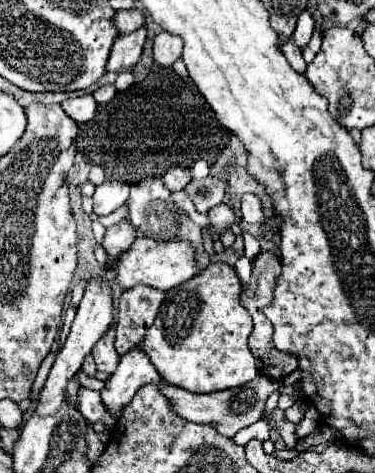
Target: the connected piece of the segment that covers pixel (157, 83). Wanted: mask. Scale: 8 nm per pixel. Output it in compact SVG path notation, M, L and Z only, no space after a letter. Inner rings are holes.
M149 39L143 47L141 61L133 67L135 79L143 81L117 93L109 103L109 111L107 103L99 105L95 117L89 123L79 125L77 137L77 151L83 153L87 161L103 167L107 179L125 181L129 185L135 185L149 175L165 175L173 165L191 167L199 159L213 165L231 137L221 129L217 119L213 119L213 111L209 111L209 105L191 79L181 79L171 67L153 65L151 47L153 43ZM203 145L209 147L205 155Z

